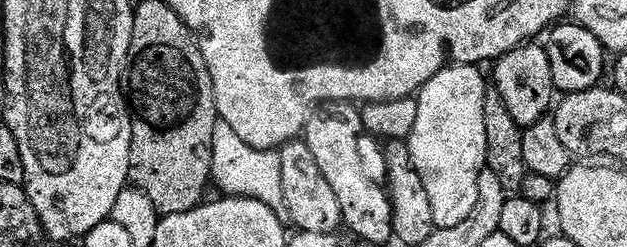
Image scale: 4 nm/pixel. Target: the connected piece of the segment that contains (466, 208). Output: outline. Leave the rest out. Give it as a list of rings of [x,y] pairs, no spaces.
[[[450,64],[440,70],[415,97],[419,104],[419,113],[415,115],[415,129],[407,139],[409,155],[423,188],[427,188],[427,197],[431,200],[431,216],[435,216],[438,230],[456,228],[463,224],[475,212],[479,200],[479,176],[486,169],[487,135],[484,124],[484,92],[487,78],[480,74],[477,66],[458,66]]]

